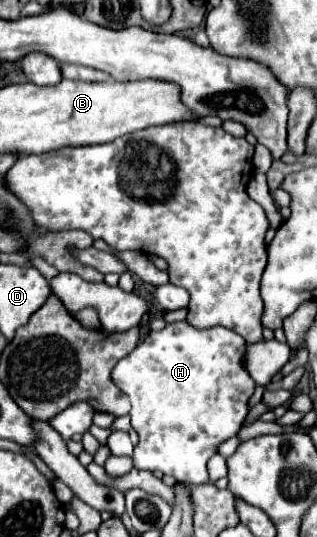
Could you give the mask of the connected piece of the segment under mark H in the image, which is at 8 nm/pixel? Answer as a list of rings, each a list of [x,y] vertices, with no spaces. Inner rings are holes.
[[[173,322],[173,324],[167,324],[167,326],[165,326],[163,330],[159,330],[159,332],[149,332],[147,338],[141,340],[141,342],[137,344],[137,348],[135,348],[129,356],[125,356],[125,358],[113,368],[113,372],[111,372],[111,378],[113,378],[115,386],[117,386],[121,392],[125,392],[125,394],[129,396],[129,400],[131,400],[131,412],[129,412],[131,428],[139,434],[139,444],[135,446],[135,452],[133,452],[133,466],[139,468],[139,470],[161,470],[163,474],[173,476],[177,482],[191,482],[191,484],[205,484],[205,482],[209,482],[209,474],[207,474],[207,462],[209,462],[209,458],[217,452],[217,444],[229,440],[231,436],[235,436],[235,434],[241,430],[243,420],[245,420],[245,416],[247,416],[247,412],[249,412],[249,404],[247,404],[247,402],[249,402],[249,398],[253,396],[255,382],[253,382],[253,378],[249,376],[249,372],[245,370],[243,360],[245,360],[245,340],[243,340],[237,332],[233,332],[233,330],[229,330],[229,328],[217,326],[217,328],[197,330],[197,328],[193,328],[191,324],[187,324],[187,322]]]

